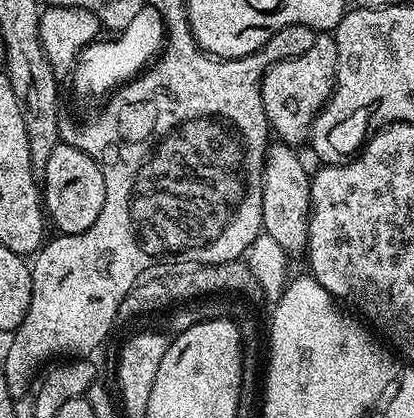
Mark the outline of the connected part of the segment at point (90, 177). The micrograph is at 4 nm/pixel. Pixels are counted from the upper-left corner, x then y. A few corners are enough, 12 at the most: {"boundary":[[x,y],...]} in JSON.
{"boundary":[[56,145],[42,205],[61,234],[81,233],[106,203],[98,163]]}

